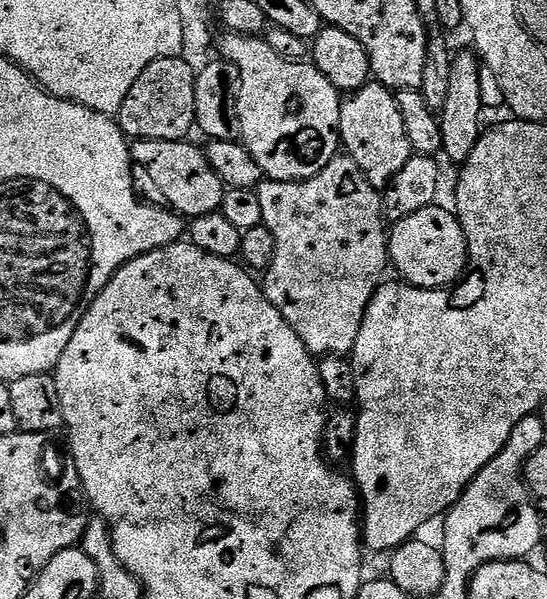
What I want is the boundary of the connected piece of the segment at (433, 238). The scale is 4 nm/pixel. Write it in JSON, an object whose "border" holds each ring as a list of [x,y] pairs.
{"border":[[[438,206],[407,212],[389,228],[387,255],[406,283],[417,288],[450,288],[467,270],[467,239],[454,211]]]}

